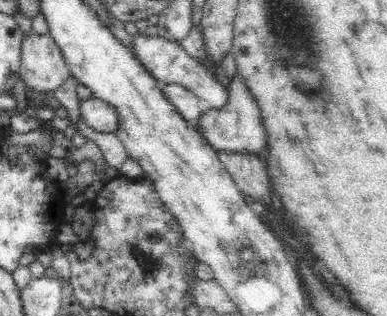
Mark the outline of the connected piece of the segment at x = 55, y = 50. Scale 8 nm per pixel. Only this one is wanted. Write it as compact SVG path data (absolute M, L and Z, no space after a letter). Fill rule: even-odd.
M23 32L19 57L20 76L35 91L54 92L72 75L62 49L47 33Z

